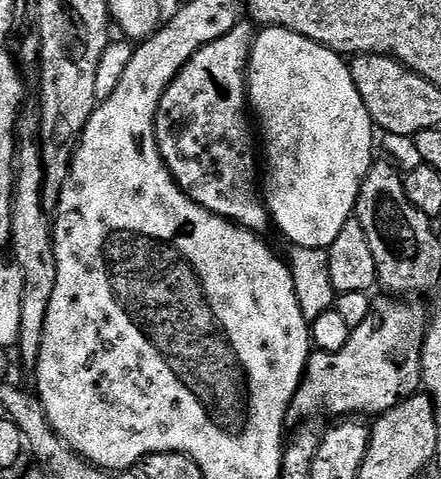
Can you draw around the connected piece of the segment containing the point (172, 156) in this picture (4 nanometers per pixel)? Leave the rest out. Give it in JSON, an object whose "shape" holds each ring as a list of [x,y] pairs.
{"shape":[[[241,22],[236,25],[230,34],[202,46],[194,55],[192,61],[182,69],[170,82],[170,86],[162,94],[162,102],[156,111],[156,145],[160,151],[160,156],[164,159],[164,164],[168,167],[168,172],[176,179],[176,185],[183,190],[194,203],[210,210],[216,216],[221,216],[223,220],[230,220],[234,224],[239,224],[241,228],[257,234],[264,234],[270,228],[270,217],[268,206],[262,199],[261,189],[258,187],[258,144],[252,141],[254,128],[250,123],[250,105],[248,103],[248,59],[252,53],[252,44],[256,40],[256,32],[253,25],[248,22]]]}

